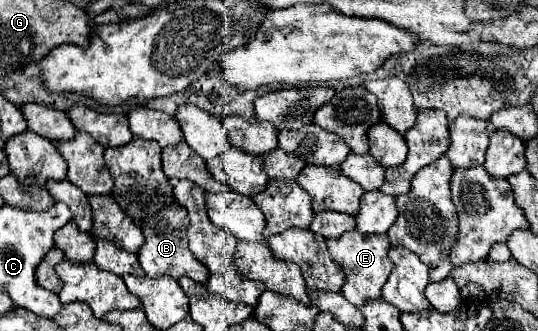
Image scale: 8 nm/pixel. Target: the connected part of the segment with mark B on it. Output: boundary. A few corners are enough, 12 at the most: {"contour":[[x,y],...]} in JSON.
{"contour":[[164,206],[142,222],[138,262],[150,278],[208,282],[192,256],[188,212]]}

